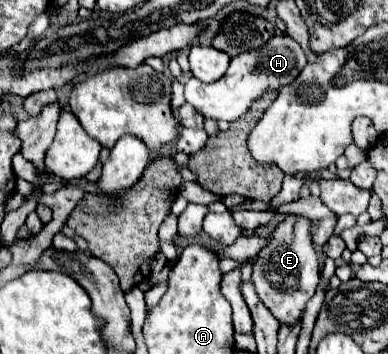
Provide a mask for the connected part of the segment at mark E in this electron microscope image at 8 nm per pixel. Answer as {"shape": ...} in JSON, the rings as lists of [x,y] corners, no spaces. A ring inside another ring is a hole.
{"shape":[[[288,214],[270,232],[268,244],[256,258],[258,262],[254,260],[252,282],[256,286],[256,292],[280,324],[294,324],[302,316],[306,302],[314,296],[320,282],[320,262],[312,240],[312,228],[314,222],[310,218]]]}

